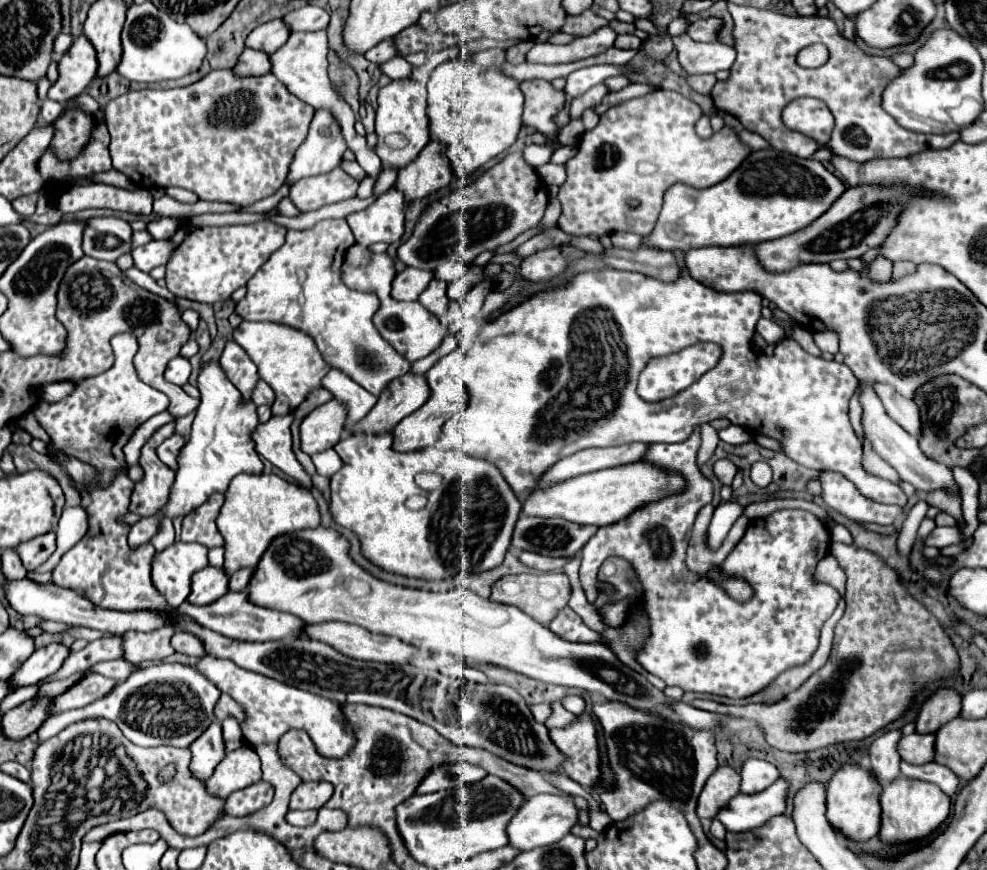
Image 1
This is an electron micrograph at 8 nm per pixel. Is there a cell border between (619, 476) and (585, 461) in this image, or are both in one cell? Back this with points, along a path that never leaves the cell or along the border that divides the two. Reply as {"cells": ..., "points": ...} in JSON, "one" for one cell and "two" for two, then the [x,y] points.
{"cells":"two","points":[[538,488],[573,479],[573,477],[579,477],[579,475],[586,475],[587,473],[594,473],[595,471],[636,463],[642,460]]}

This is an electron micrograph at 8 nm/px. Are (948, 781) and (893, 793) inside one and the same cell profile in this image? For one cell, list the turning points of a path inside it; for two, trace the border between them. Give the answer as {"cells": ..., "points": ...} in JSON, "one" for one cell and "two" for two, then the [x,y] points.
{"cells":"two","points":[[901,776],[934,783],[941,788],[943,793],[946,793],[953,799]]}

